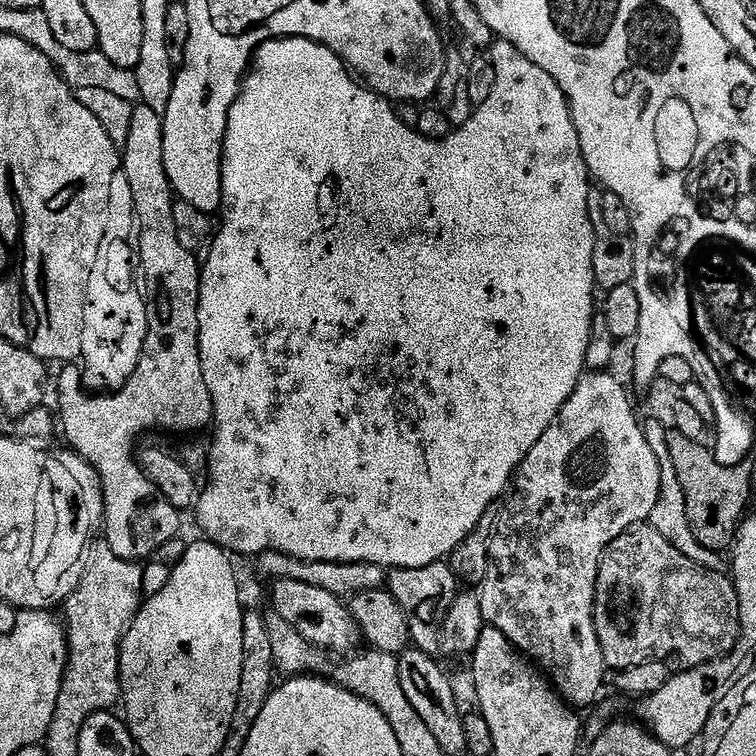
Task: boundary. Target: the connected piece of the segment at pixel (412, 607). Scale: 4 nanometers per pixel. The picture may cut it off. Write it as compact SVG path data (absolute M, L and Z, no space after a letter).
M448 562L421 568L394 568L387 573L386 591L402 606L411 643L426 655L436 658L440 656L440 650L442 652L442 625L457 598L456 584L458 585L458 577Z

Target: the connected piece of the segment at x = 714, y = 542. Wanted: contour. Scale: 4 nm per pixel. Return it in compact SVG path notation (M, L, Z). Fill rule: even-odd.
M675 426L667 429L666 445L686 496L690 529L707 550L727 553L735 545L736 534L749 511L748 499L752 496L751 463L722 466L707 443L686 438L686 434L679 432Z

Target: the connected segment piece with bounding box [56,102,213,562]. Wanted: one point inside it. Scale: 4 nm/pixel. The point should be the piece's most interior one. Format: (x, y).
(168, 390)

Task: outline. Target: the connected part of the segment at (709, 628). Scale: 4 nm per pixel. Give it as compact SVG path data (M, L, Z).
M650 523L635 524L604 551L596 583L596 633L609 669L642 666L647 660L667 661L676 655L688 666L705 664L710 656L731 648L732 641L740 641L736 587L725 573L707 569L675 549Z

